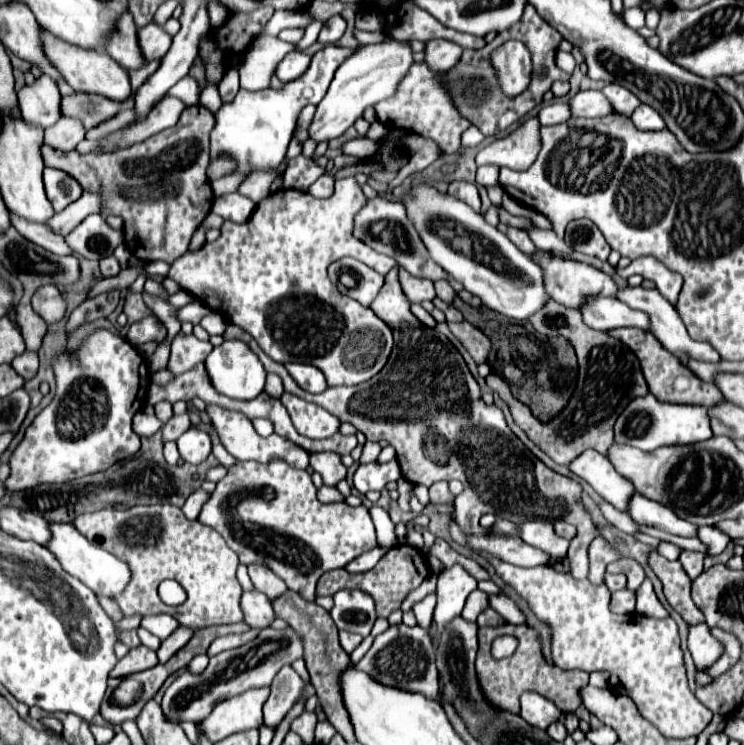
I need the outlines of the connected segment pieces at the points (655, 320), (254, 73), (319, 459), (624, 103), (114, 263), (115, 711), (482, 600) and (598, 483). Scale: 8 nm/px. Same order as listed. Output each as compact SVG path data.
M642 286L638 288L626 288L626 290L618 290L616 294L618 300L626 302L630 308L634 310L644 310L650 314L650 320L652 320L652 334L656 334L656 338L664 344L664 348L668 352L672 352L674 356L678 354L686 354L688 358L692 360L700 360L700 362L718 362L720 360L720 354L708 344L708 342L696 342L688 336L688 330L684 326L684 322L680 320L680 314L676 312L676 308L664 300L664 296L660 296L660 292L654 292L654 290L644 290Z
M260 36L250 44L250 58L246 56L244 66L240 68L240 88L246 90L262 90L270 86L270 76L276 64L298 44L282 42L272 36Z
M318 452L310 454L310 466L322 474L326 486L336 486L346 476L346 466L336 452Z
M608 84L606 88L602 88L602 94L610 100L614 112L618 112L618 114L630 116L642 104L632 92L628 92L626 88L622 88L618 84Z
M106 256L100 260L100 270L104 276L116 276L120 272L120 262L114 256Z
M110 678L108 682L108 692L106 692L106 698L102 702L102 708L100 708L100 714L104 716L106 722L110 724L122 724L126 720L136 720L136 716L140 714L140 700L130 704L130 706L118 706L118 704L112 704L110 702L110 696L112 696L112 690L120 684L118 678Z
M474 590L474 592L468 596L468 600L466 600L466 606L464 606L464 610L462 610L462 616L464 616L466 620L476 622L478 614L480 614L486 606L488 606L488 594L482 592L482 590Z
M586 450L570 464L570 470L586 480L616 510L628 512L628 500L636 494L636 488L608 464L606 456L600 456L596 450Z

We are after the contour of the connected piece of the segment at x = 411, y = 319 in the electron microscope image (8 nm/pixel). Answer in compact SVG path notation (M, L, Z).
M394 266L386 274L386 282L384 282L380 294L376 296L376 300L370 304L370 308L374 310L374 314L378 318L382 318L392 328L394 338L396 338L392 354L388 358L388 364L382 368L382 372L378 372L374 378L370 378L364 384L328 388L322 394L308 394L302 388L298 388L298 384L290 378L286 368L282 364L274 362L272 358L268 358L260 350L256 340L250 334L246 334L242 328L230 324L224 332L224 338L246 342L250 346L250 350L260 358L266 372L274 372L282 378L286 392L306 396L314 404L330 410L330 414L334 414L342 422L354 424L372 442L382 442L382 440L390 442L396 448L402 476L408 482L424 484L430 488L434 482L440 482L440 480L460 480L466 486L466 512L464 512L464 518L460 518L460 520L464 520L464 524L478 524L480 516L484 516L486 512L492 512L492 508L494 508L496 518L512 520L518 524L528 522L528 520L536 520L536 518L540 518L540 520L548 518L548 522L564 520L564 522L576 526L578 532L570 540L568 562L570 562L572 576L582 578L582 560L586 562L586 546L596 536L600 536L600 526L592 520L590 512L584 508L584 504L580 500L582 484L568 478L568 476L554 472L542 460L538 460L524 446L524 442L508 428L502 410L498 406L484 404L482 394L480 394L480 386L474 380L474 376L470 374L462 354L454 348L454 344L444 334L440 334L436 328L428 328L416 316L412 316L410 300L404 296L404 292L400 288L398 266Z

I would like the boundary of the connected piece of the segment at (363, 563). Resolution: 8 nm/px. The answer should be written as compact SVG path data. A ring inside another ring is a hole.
M376 546L374 550L370 550L370 552L366 552L366 554L358 556L356 560L352 560L352 564L348 564L348 566L346 566L346 570L348 570L348 572L352 572L352 574L372 570L372 568L376 566L376 562L378 562L378 560L384 556L384 552L386 552L384 548Z

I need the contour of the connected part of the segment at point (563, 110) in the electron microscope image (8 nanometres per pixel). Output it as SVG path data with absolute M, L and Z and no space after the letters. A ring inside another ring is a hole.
M558 102L558 104L550 104L544 106L538 112L538 120L542 126L554 126L554 124L562 124L570 118L570 108L566 102Z

